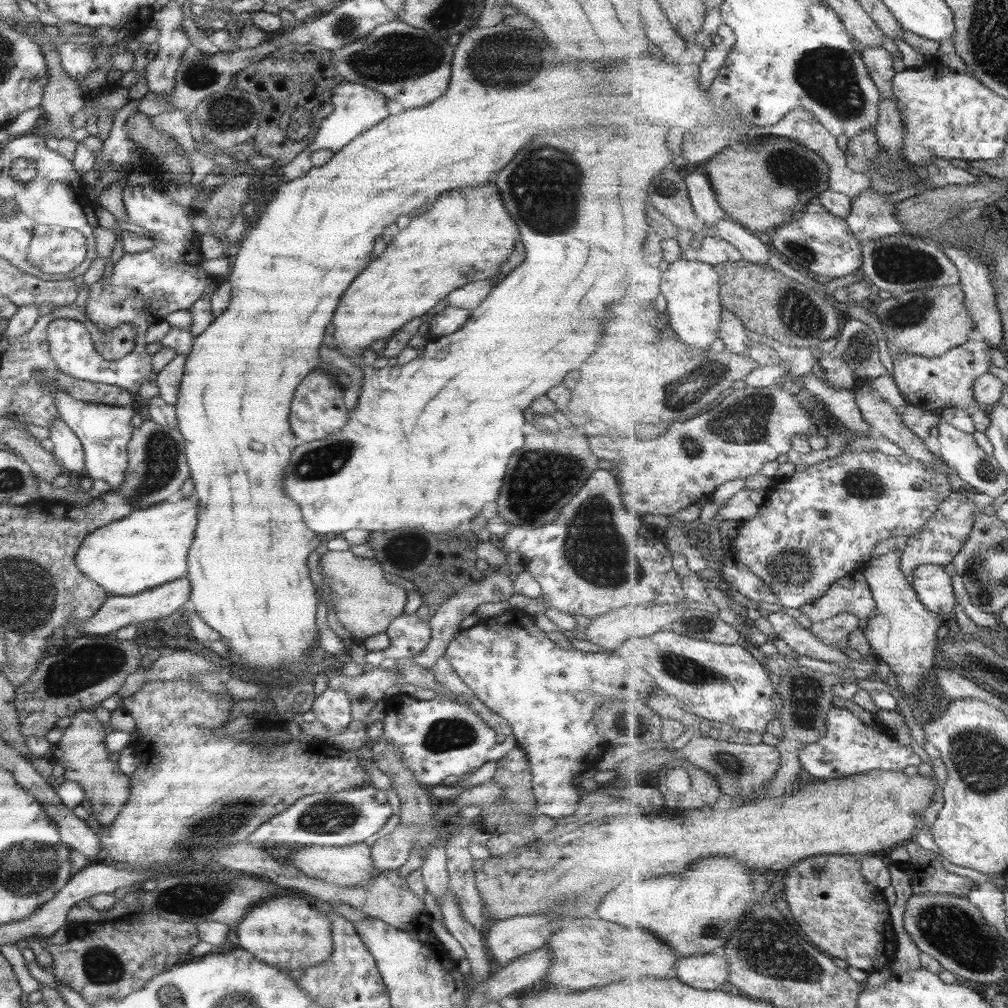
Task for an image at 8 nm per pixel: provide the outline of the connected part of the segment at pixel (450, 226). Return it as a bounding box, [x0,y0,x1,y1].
[331,181,519,366]

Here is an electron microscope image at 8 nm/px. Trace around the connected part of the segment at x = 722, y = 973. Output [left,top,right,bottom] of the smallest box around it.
[677,954,729,990]

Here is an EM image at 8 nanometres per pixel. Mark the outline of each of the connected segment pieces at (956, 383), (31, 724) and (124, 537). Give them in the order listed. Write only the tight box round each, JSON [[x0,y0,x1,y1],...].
[[892,336,993,414],[14,635,144,737],[74,496,198,596]]

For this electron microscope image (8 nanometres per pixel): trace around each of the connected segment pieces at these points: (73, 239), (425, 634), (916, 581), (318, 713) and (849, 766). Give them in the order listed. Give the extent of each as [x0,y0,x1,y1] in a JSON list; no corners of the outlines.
[[25,227,85,275],[379,613,430,661],[911,564,957,614],[310,687,350,736],[799,703,921,780]]

